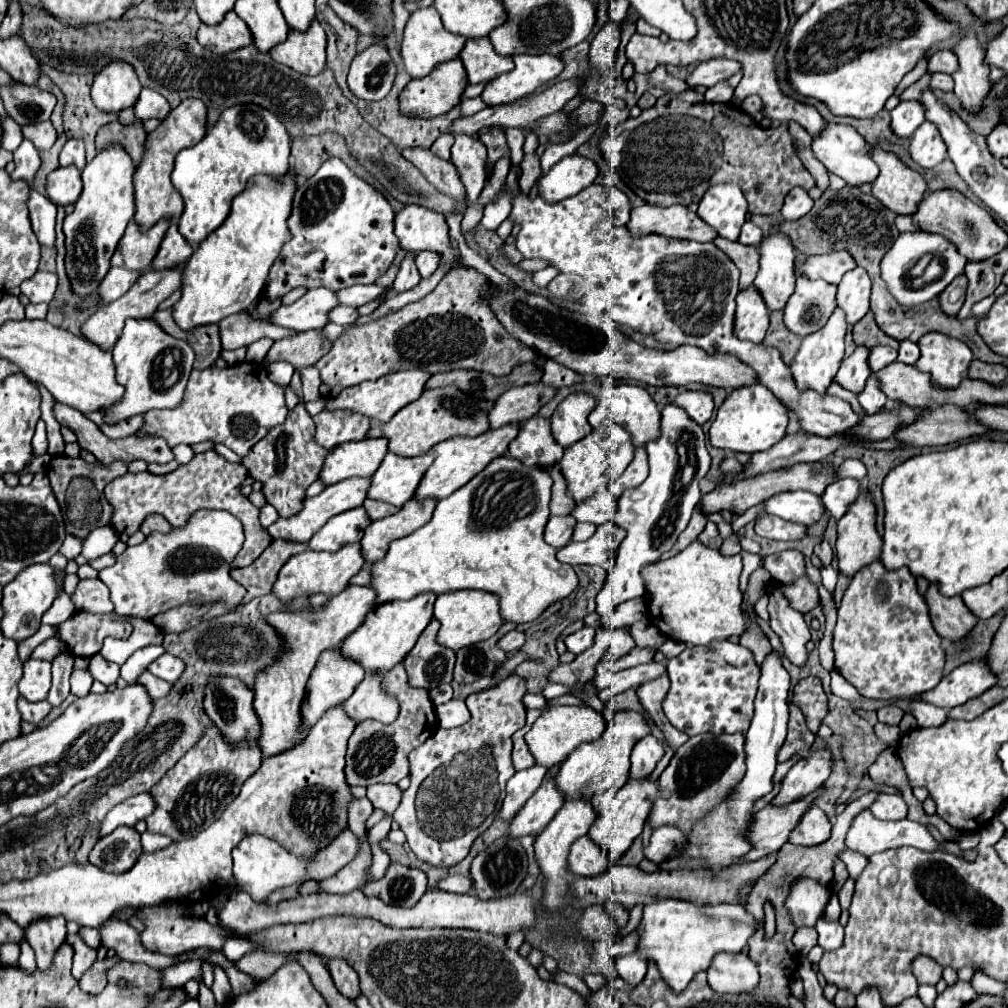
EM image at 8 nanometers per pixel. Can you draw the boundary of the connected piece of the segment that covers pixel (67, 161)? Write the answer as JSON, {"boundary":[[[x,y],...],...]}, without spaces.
{"boundary":[[[69,139],[59,153],[59,165],[75,165],[77,169],[85,167],[85,145],[81,139]]]}

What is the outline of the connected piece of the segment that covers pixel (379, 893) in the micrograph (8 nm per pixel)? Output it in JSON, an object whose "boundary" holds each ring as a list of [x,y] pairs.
{"boundary":[[[399,863],[389,865],[387,873],[379,881],[371,881],[363,887],[367,897],[379,897],[387,905],[413,907],[427,891],[427,875],[419,869]]]}

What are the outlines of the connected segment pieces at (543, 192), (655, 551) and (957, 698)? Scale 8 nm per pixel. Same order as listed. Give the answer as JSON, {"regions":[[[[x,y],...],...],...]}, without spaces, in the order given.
{"regions":[[[[563,157],[549,169],[549,173],[537,181],[537,195],[545,203],[559,203],[589,187],[595,181],[597,173],[597,165],[585,157]]],[[[673,403],[661,409],[661,437],[651,441],[645,449],[649,457],[649,477],[639,487],[627,489],[619,499],[615,523],[627,531],[627,537],[623,539],[615,557],[615,565],[595,599],[595,611],[601,617],[599,625],[607,629],[611,629],[609,619],[617,605],[637,599],[645,593],[645,581],[641,577],[643,567],[651,565],[661,553],[669,551],[677,537],[685,531],[691,513],[701,499],[699,481],[711,467],[703,429],[695,421],[689,421],[685,411],[677,409]]],[[[979,659],[959,665],[947,677],[943,677],[935,689],[923,693],[921,697],[925,703],[931,703],[935,707],[953,709],[985,693],[993,685],[997,685],[997,675],[993,675],[993,671],[989,669],[987,659]]]]}

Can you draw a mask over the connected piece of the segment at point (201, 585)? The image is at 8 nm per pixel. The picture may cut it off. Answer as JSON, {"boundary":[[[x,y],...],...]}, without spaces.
{"boundary":[[[197,511],[185,529],[171,529],[171,533],[155,533],[149,535],[141,545],[127,547],[125,553],[117,557],[117,561],[111,567],[105,567],[99,571],[99,579],[109,587],[111,601],[115,605],[115,613],[127,615],[127,617],[139,617],[139,619],[151,619],[159,615],[161,611],[169,611],[173,607],[185,605],[185,603],[211,603],[217,599],[223,599],[227,607],[237,607],[239,601],[245,595],[245,589],[237,585],[229,571],[231,561],[239,553],[243,545],[243,529],[241,523],[233,519],[231,513],[225,511]]]}

